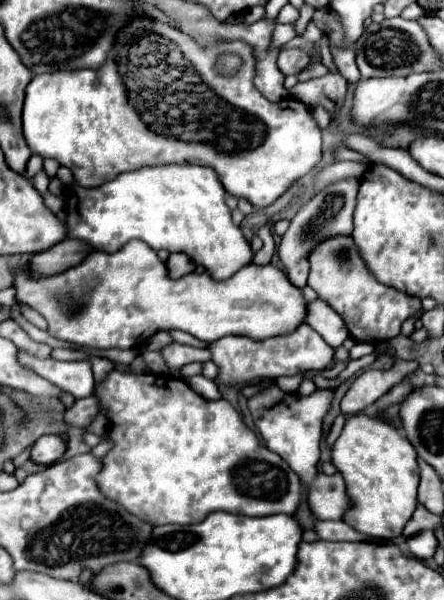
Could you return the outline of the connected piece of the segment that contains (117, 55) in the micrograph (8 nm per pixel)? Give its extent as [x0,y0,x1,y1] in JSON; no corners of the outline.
[22,22,320,208]

